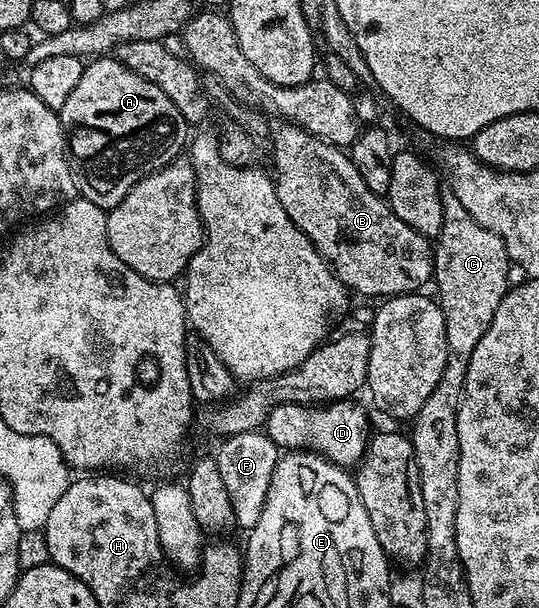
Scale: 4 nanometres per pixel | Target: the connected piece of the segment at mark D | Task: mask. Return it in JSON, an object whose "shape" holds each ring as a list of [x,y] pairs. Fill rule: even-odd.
{"shape":[[[354,399],[336,400],[322,406],[281,404],[267,413],[265,431],[280,450],[318,452],[339,468],[354,469],[367,448],[367,416]]]}

